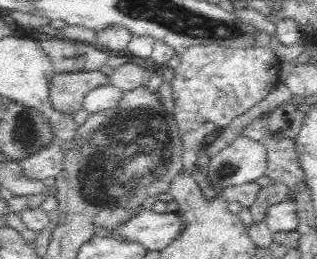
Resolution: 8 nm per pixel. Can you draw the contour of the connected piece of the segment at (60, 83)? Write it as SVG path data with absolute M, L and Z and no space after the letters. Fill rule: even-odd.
M98 70L55 73L49 81L49 100L52 107L73 114L82 109L83 97L89 89L110 83L108 76Z

